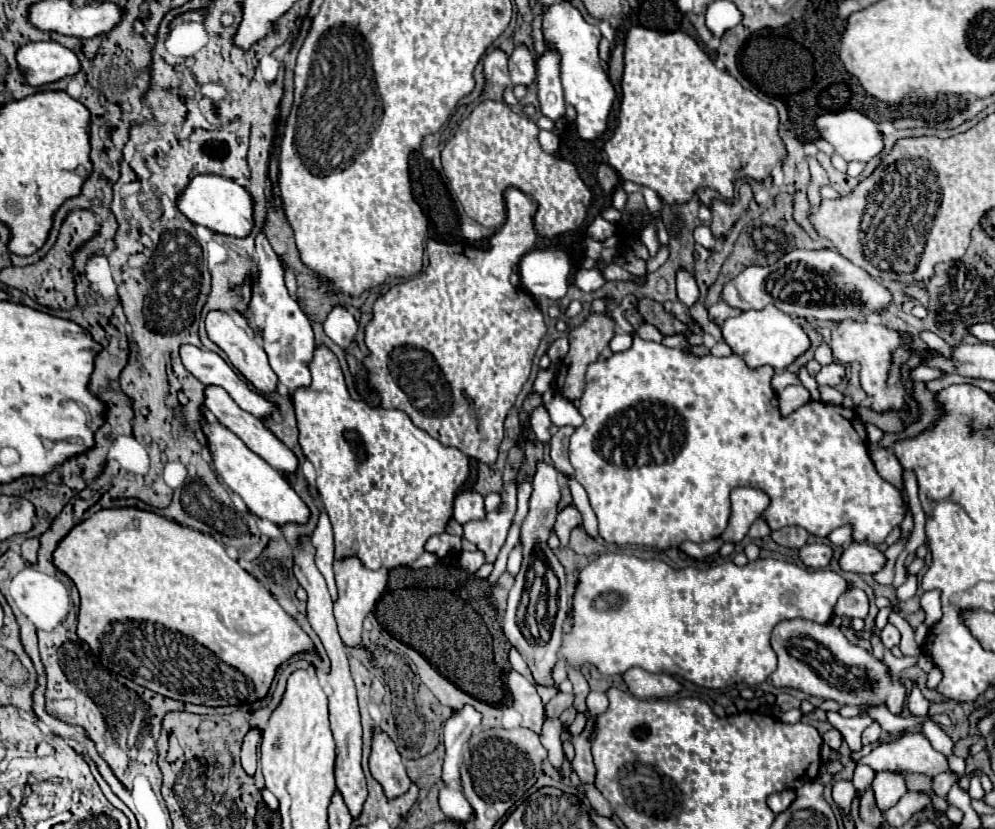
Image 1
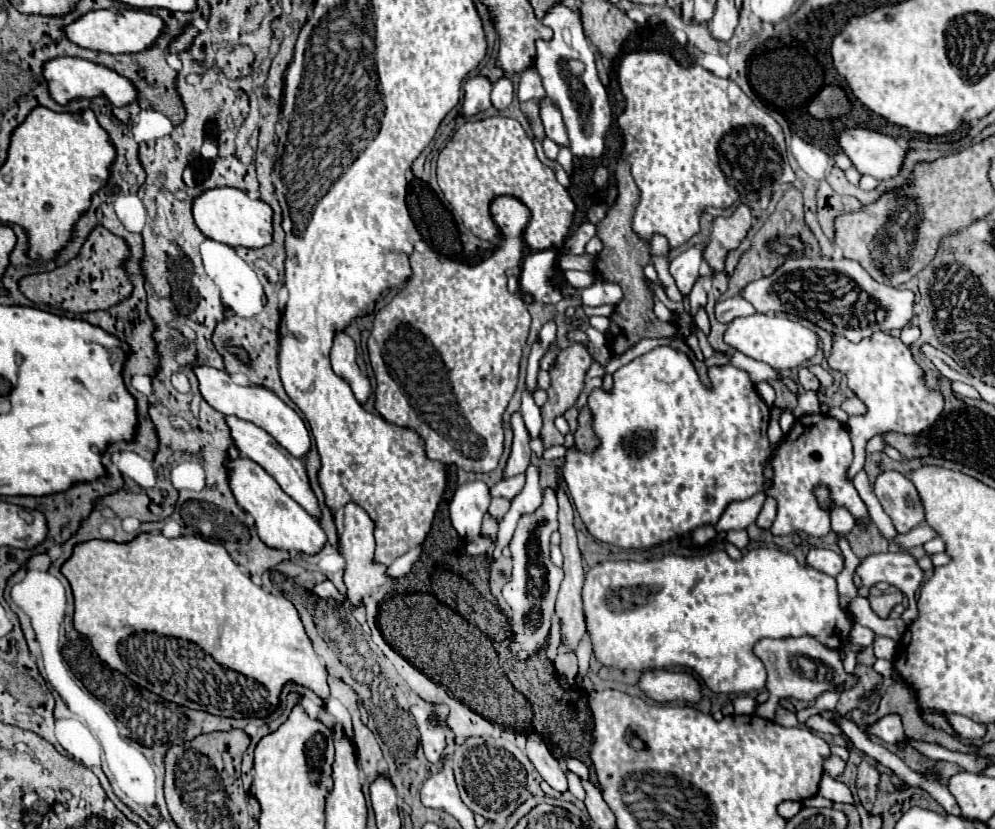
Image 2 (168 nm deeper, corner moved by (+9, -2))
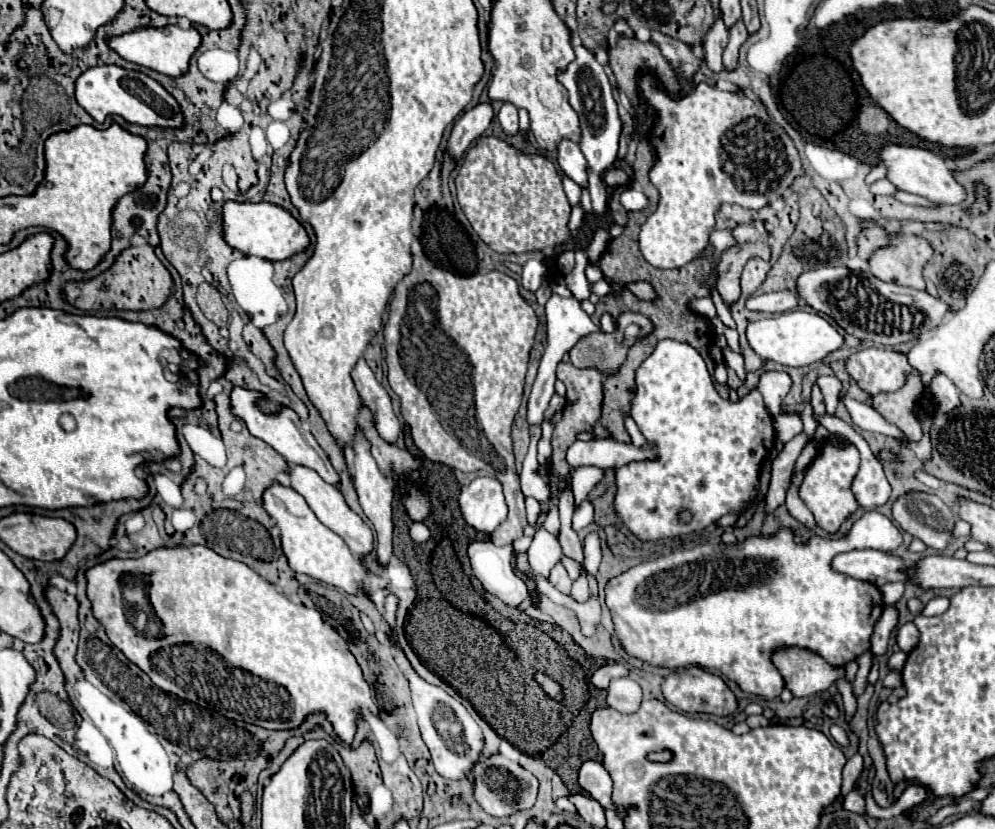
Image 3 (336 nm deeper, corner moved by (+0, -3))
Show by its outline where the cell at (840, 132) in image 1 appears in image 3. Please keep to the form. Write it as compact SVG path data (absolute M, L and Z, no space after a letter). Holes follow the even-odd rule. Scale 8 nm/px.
M885 144L879 150L879 158L883 166L887 168L887 180L895 184L899 190L923 196L935 204L959 204L965 200L965 190L953 180L951 170L945 166L943 158L937 154L923 150L923 148L913 148L913 146L899 146L899 144Z

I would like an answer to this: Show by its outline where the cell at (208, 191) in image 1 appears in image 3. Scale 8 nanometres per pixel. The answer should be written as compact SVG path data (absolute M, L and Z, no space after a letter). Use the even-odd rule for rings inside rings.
M227 200L223 204L223 240L241 250L265 260L285 260L295 252L305 250L309 244L305 228L281 206L269 202L237 202Z

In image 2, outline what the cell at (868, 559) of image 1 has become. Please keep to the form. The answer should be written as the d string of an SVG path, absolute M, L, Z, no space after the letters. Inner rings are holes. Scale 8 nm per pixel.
M906 551L900 553L878 553L868 555L856 569L862 577L862 597L868 599L870 587L884 581L898 587L908 597L908 607L901 615L903 621L910 625L918 616L915 593L924 581L924 569L918 565L916 557Z

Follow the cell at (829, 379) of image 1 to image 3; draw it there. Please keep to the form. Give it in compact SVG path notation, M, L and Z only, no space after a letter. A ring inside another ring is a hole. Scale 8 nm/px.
M763 372L759 380L759 392L763 394L765 406L771 412L771 416L781 414L781 400L791 390L791 376L787 372Z

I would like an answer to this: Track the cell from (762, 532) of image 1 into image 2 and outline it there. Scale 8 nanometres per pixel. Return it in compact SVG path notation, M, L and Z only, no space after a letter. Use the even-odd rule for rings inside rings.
M766 497L764 505L762 505L762 511L760 511L758 519L756 519L756 523L758 523L762 529L770 529L770 525L774 523L774 519L776 519L776 507L778 507L776 499L774 499L774 497Z

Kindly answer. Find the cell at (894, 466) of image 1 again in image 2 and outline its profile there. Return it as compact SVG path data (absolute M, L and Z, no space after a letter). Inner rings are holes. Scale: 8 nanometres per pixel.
M882 471L874 483L874 493L898 533L908 533L924 523L922 499L914 483L904 475L896 471Z

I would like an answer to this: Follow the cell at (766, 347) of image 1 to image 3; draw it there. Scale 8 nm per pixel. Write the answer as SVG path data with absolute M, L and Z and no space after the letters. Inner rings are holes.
M795 310L751 322L747 326L747 342L763 360L773 360L783 366L809 366L841 348L843 336L819 314Z

